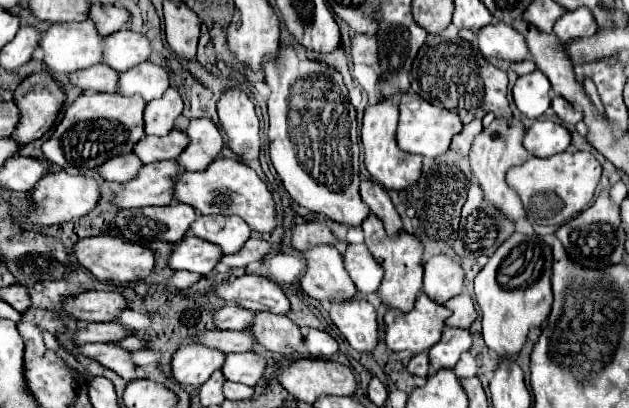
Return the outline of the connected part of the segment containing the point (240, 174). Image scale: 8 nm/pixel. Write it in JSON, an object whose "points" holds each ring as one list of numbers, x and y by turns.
{"points":[[217,158,203,172,183,172,175,178,173,198,193,206,199,214,237,214,251,230,271,232,275,228,273,196,261,178,247,164,229,158]]}

